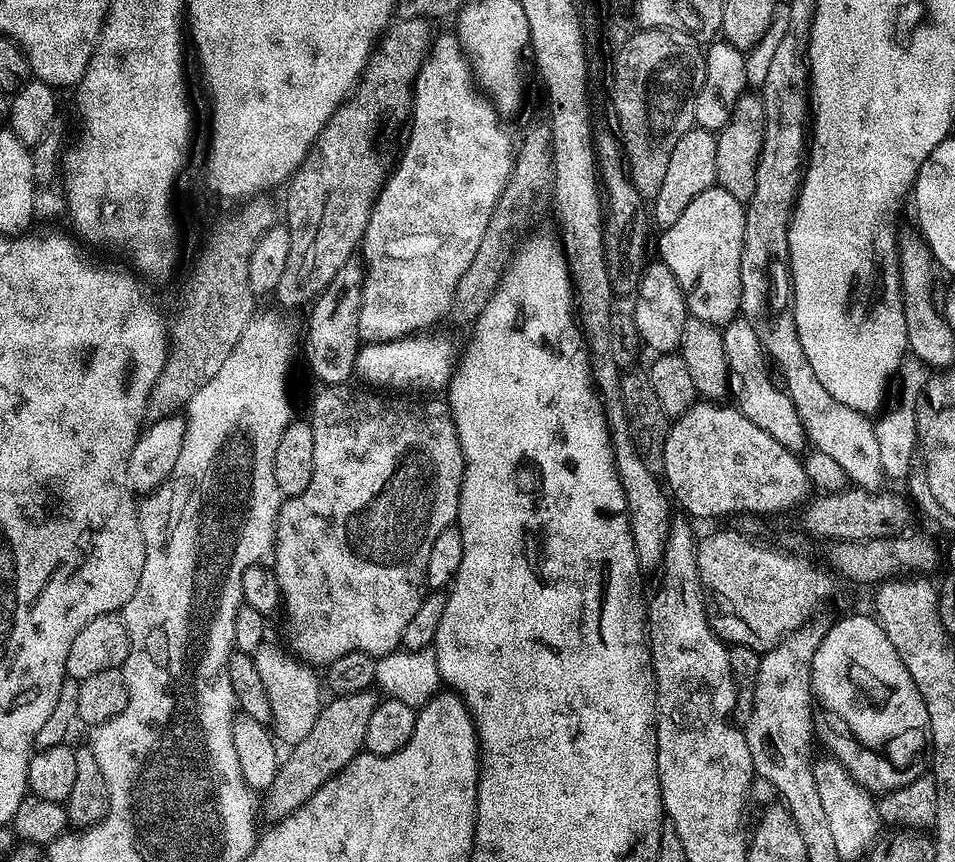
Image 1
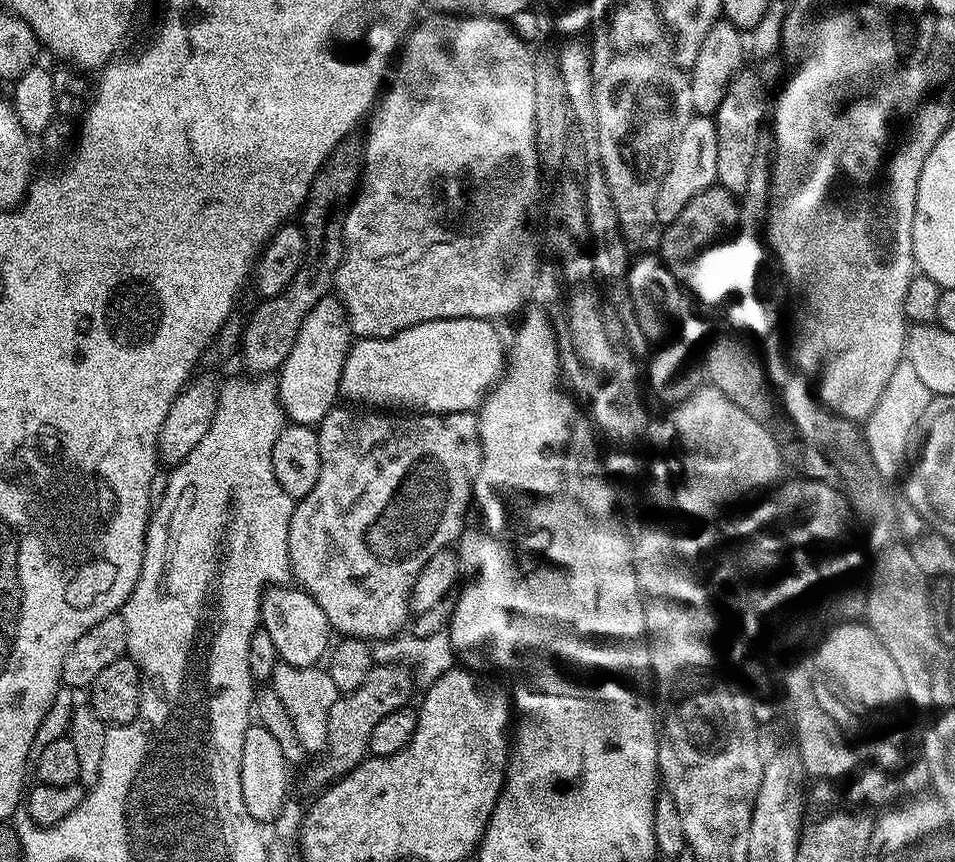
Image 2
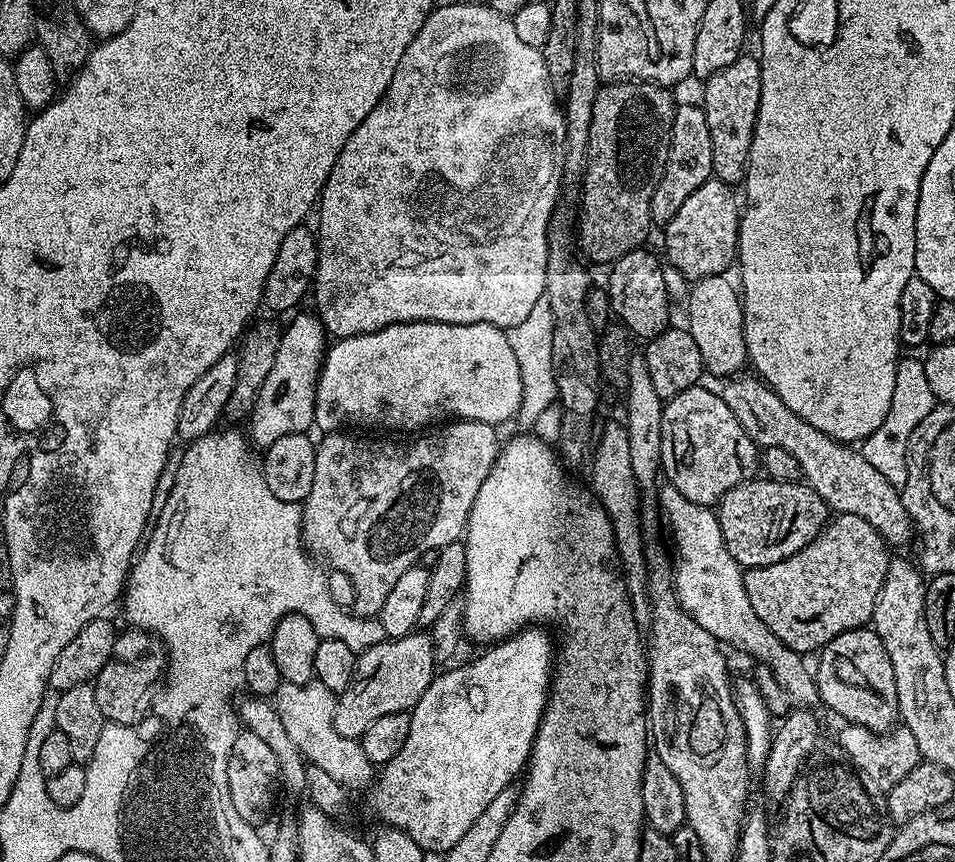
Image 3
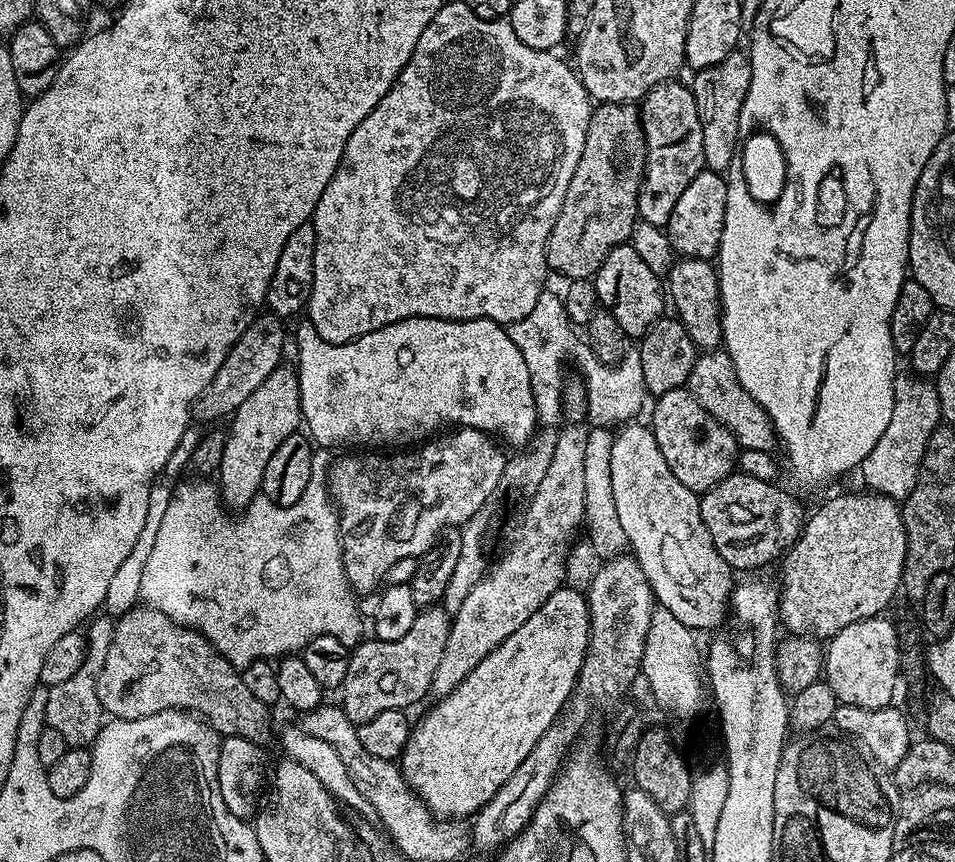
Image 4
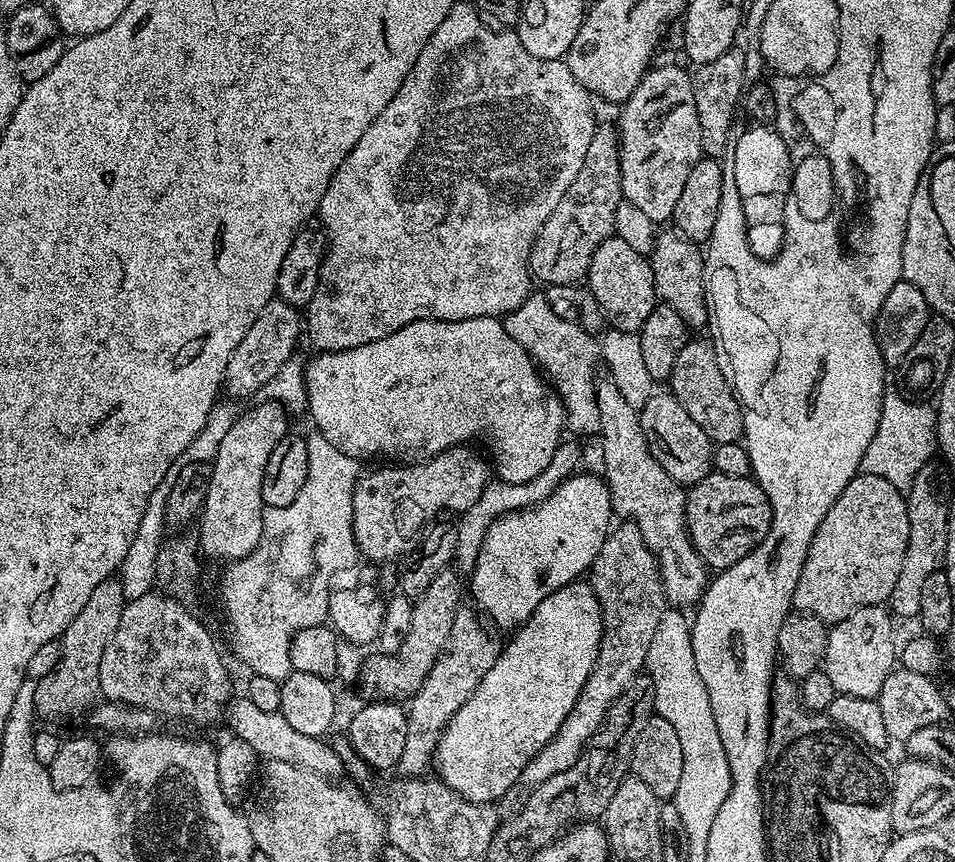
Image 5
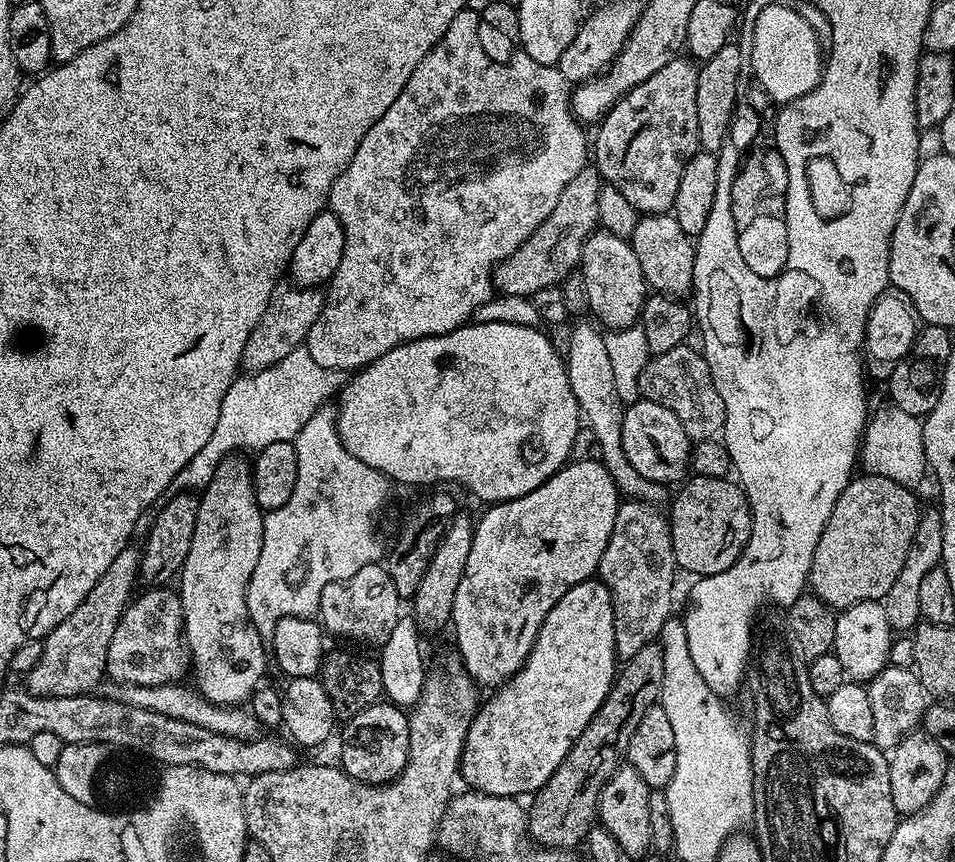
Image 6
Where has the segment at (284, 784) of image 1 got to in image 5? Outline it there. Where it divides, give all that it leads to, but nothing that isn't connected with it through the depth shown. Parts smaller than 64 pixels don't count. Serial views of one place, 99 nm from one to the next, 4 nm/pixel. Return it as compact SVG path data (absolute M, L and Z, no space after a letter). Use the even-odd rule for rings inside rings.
M452 570L440 572L413 603L410 634L406 634L399 653L375 654L365 662L360 672L360 688L368 698L376 702L400 702L412 697L422 682L426 682L426 674L430 674L438 654L444 649L446 638L450 638L450 626L454 626L454 618L462 607L459 578Z

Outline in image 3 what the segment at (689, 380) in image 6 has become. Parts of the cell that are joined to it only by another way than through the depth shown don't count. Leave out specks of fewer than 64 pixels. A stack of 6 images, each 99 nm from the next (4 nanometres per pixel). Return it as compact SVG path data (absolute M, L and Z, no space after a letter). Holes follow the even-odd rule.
M752 374L744 375L725 379L724 388L721 387L719 393L726 406L734 410L734 418L738 418L742 430L750 434L757 449L782 446L782 450L798 458L803 479L828 503L833 513L866 518L866 522L870 522L870 526L874 526L893 549L912 544L914 527L901 500L901 489L873 468L860 450L822 434L822 430L810 426L810 422L798 418L798 414L794 414L794 410L790 410L790 406L786 406L786 402L782 402L782 398L778 398L763 380Z

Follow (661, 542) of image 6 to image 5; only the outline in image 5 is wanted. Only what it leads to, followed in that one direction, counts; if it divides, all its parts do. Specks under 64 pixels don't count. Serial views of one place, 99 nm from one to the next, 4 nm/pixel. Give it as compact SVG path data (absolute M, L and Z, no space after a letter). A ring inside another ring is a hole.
M631 522L618 524L602 542L602 550L598 550L598 558L590 569L590 583L604 619L594 670L590 672L578 702L574 702L558 734L554 734L554 738L550 738L550 742L546 742L546 746L524 767L519 782L521 789L531 790L537 784L546 782L546 778L562 770L570 770L570 766L578 762L593 734L604 726L604 719L612 703L635 676L645 671L650 641L654 638L654 630L658 630L658 618L662 618L666 610L664 583L656 554L646 544L646 538L642 538L638 526Z

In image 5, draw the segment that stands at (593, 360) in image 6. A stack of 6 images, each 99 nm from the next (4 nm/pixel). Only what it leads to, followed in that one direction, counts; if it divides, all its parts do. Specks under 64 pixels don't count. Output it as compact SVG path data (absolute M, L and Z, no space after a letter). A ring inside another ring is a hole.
M600 378L595 383L597 406L601 416L598 440L600 440L600 452L604 455L602 476L612 495L612 511L617 517L636 524L642 538L646 538L646 544L655 552L656 560L660 564L660 577L664 583L667 603L672 606L684 606L680 604L695 606L699 604L700 597L704 595L704 589L708 587L710 569L702 557L696 553L696 547L692 545L692 540L688 536L688 523L684 517L685 485L670 478L670 474L662 470L662 466L658 466L642 434L639 411L634 406L630 406L630 402L622 396L615 382L610 378L604 378L604 380Z

